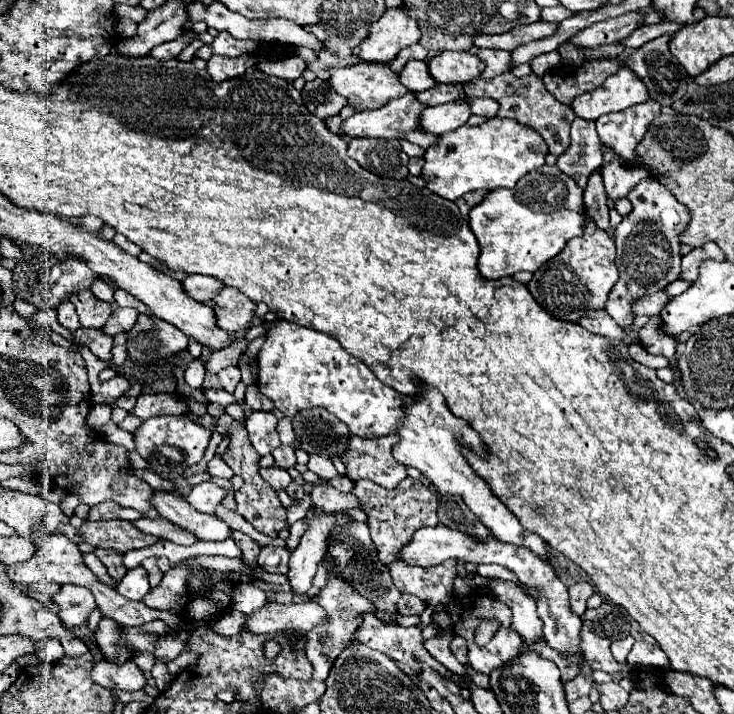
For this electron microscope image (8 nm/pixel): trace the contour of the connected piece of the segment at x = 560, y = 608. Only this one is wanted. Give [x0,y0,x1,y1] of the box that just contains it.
[400,525,582,653]

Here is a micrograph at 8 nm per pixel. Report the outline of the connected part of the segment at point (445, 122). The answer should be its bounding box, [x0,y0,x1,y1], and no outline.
[422,95,470,135]

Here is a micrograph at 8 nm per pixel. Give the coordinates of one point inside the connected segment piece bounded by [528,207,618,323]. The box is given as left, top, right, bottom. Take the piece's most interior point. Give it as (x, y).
(578, 280)

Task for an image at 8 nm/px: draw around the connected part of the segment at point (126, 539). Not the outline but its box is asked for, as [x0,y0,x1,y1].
[62,521,156,551]

